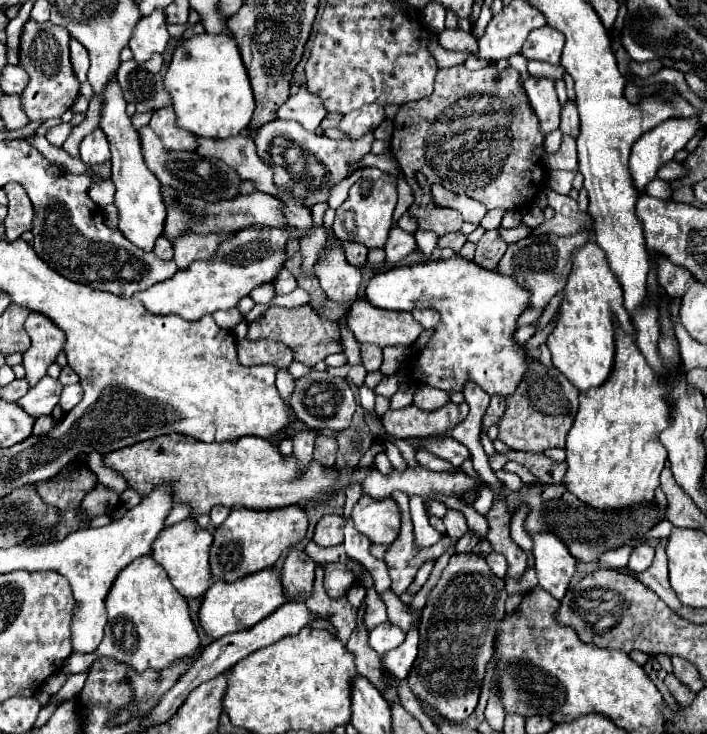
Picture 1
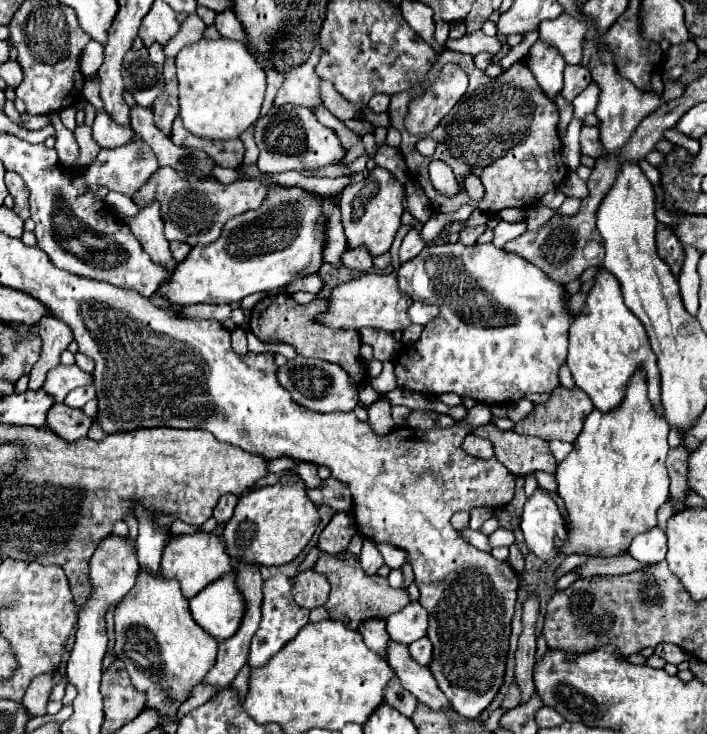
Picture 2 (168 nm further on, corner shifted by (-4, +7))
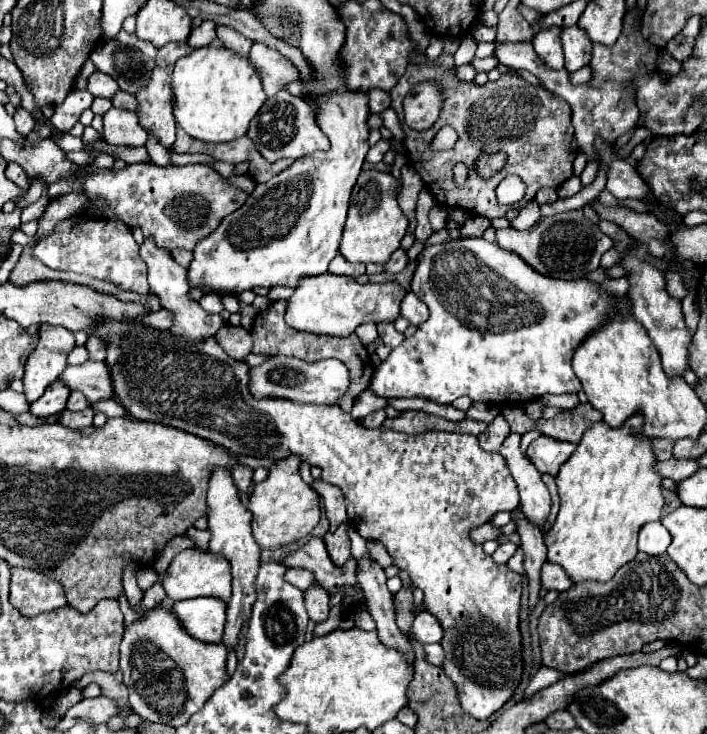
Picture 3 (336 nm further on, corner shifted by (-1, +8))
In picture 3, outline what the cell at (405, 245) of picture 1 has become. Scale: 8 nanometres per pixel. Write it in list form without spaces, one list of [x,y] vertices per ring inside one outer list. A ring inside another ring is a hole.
[[[397,249],[397,251],[391,255],[391,259],[385,263],[385,271],[387,271],[387,273],[401,273],[401,271],[405,269],[405,265],[407,265],[407,251]]]

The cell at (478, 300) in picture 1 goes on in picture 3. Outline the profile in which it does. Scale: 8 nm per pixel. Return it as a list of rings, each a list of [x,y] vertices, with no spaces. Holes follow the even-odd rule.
[[[457,239],[457,241],[445,241],[441,245],[431,245],[427,247],[419,259],[417,259],[417,271],[413,275],[413,283],[411,289],[417,297],[421,297],[421,301],[429,307],[431,315],[425,323],[417,327],[415,335],[405,339],[399,347],[395,347],[391,351],[391,355],[381,361],[381,365],[375,369],[369,389],[377,395],[377,397],[421,397],[421,399],[429,399],[435,401],[439,405],[451,405],[457,397],[467,395],[473,401],[487,401],[487,403],[527,403],[533,399],[539,399],[547,393],[551,395],[561,395],[561,393],[579,393],[581,391],[581,383],[571,367],[571,357],[573,351],[597,329],[601,329],[605,325],[605,321],[609,319],[609,315],[621,313],[621,315],[629,315],[631,313],[631,301],[627,295],[617,297],[607,293],[605,289],[601,289],[599,283],[593,283],[589,279],[575,279],[575,281],[565,281],[565,279],[553,279],[553,277],[545,277],[541,273],[537,273],[535,269],[529,269],[529,265],[525,265],[525,261],[521,261],[521,257],[517,257],[515,253],[503,251],[499,245],[495,243],[487,243],[485,239]]]

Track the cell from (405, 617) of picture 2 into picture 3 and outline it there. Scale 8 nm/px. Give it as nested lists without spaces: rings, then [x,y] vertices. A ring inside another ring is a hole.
[[[423,611],[423,613],[419,613],[415,617],[411,633],[421,643],[439,643],[443,639],[445,631],[443,631],[443,627],[441,627],[437,617],[433,617],[429,611]]]

